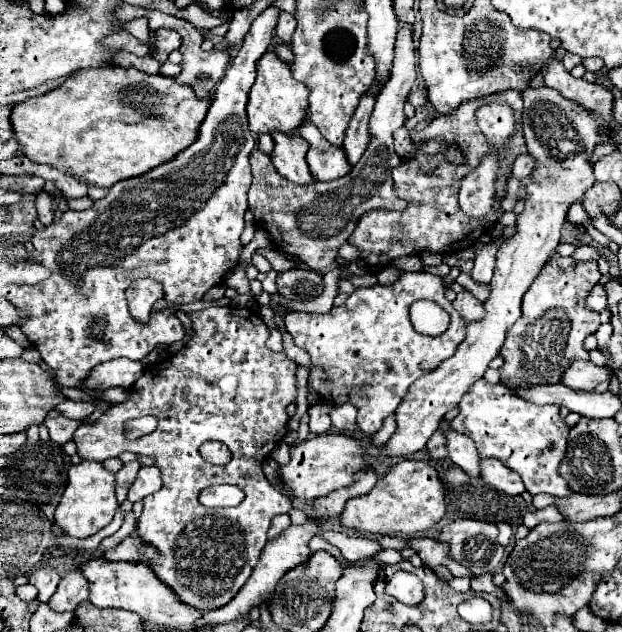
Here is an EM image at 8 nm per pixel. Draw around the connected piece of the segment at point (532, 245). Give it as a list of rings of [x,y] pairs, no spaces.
[[[542,86],[540,94],[546,96],[542,106],[540,102],[530,104],[530,108],[524,106],[522,114],[526,146],[528,152],[536,158],[536,170],[532,172],[534,182],[526,186],[528,198],[524,212],[518,214],[516,220],[518,232],[504,246],[500,246],[496,254],[494,278],[490,280],[490,296],[484,302],[486,316],[482,320],[468,322],[466,338],[458,346],[456,354],[410,386],[404,404],[400,404],[396,410],[396,432],[384,448],[384,454],[388,456],[408,456],[422,450],[430,436],[438,430],[444,414],[456,408],[462,396],[472,388],[472,384],[484,376],[492,358],[500,354],[508,328],[522,314],[522,296],[540,274],[544,262],[560,244],[560,228],[566,220],[570,204],[594,184],[588,156],[600,142],[598,124],[584,106],[564,98],[558,90]]]

